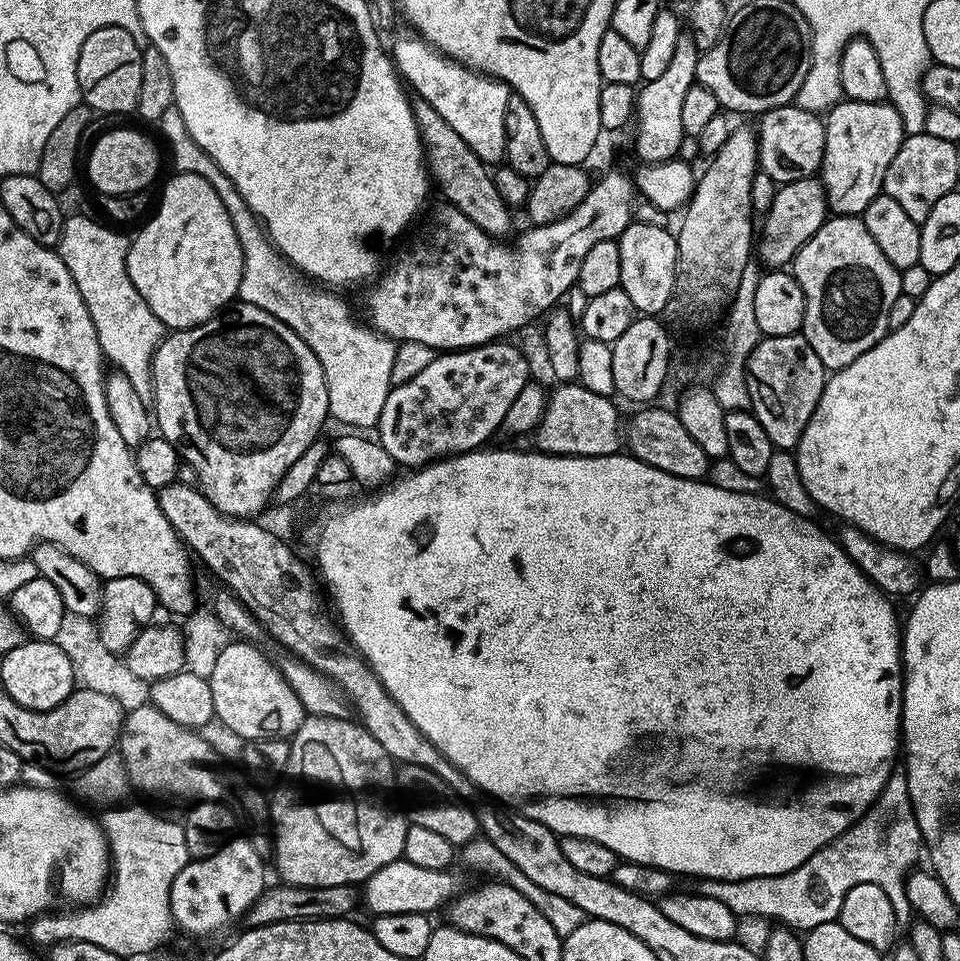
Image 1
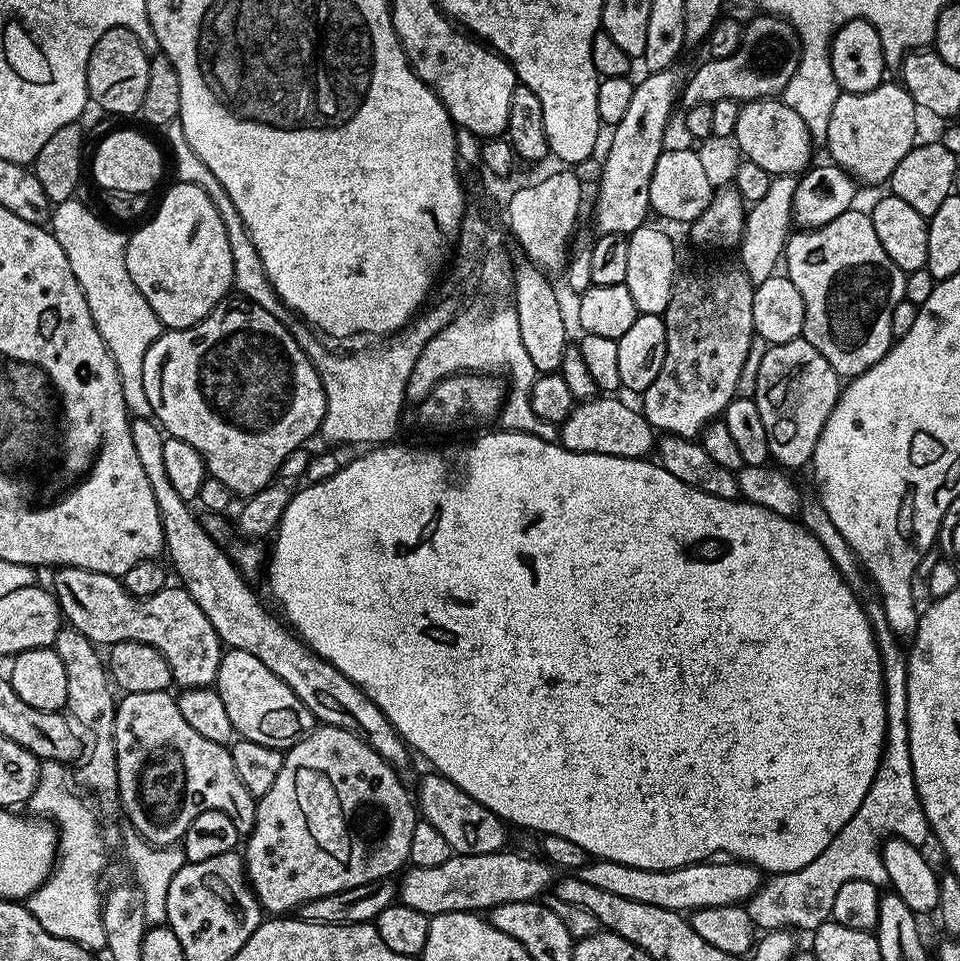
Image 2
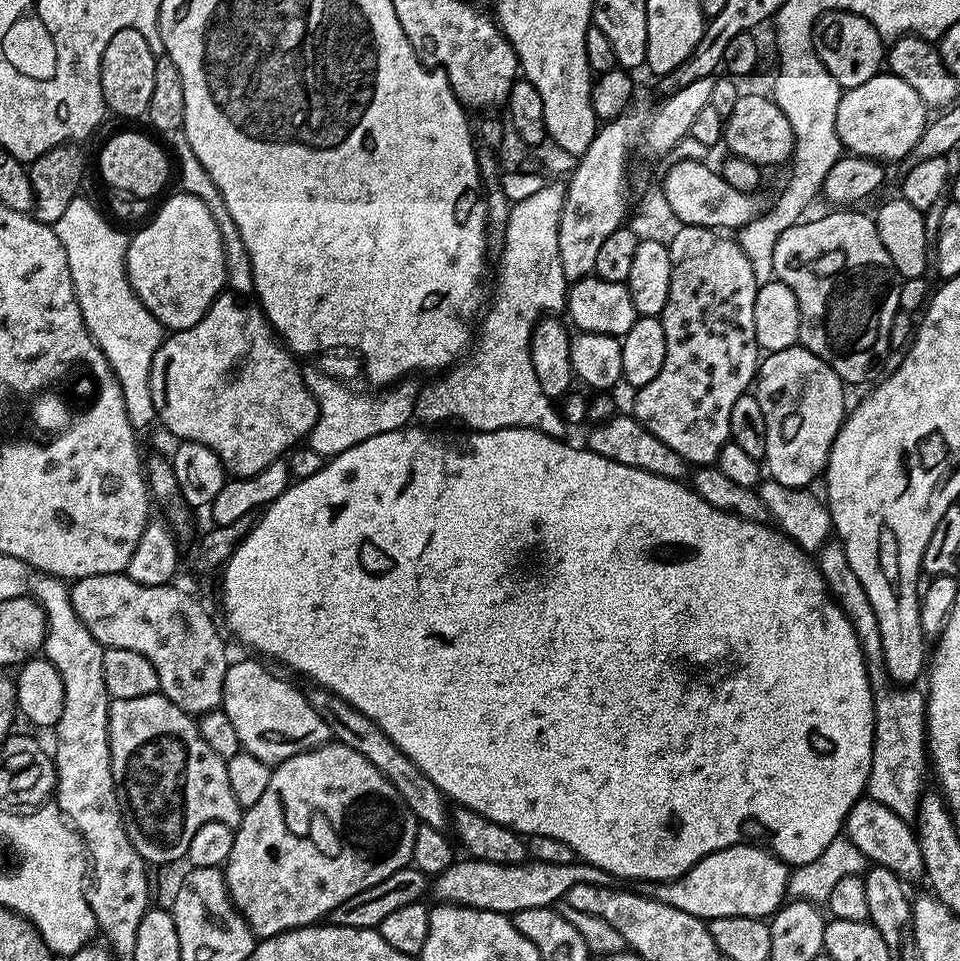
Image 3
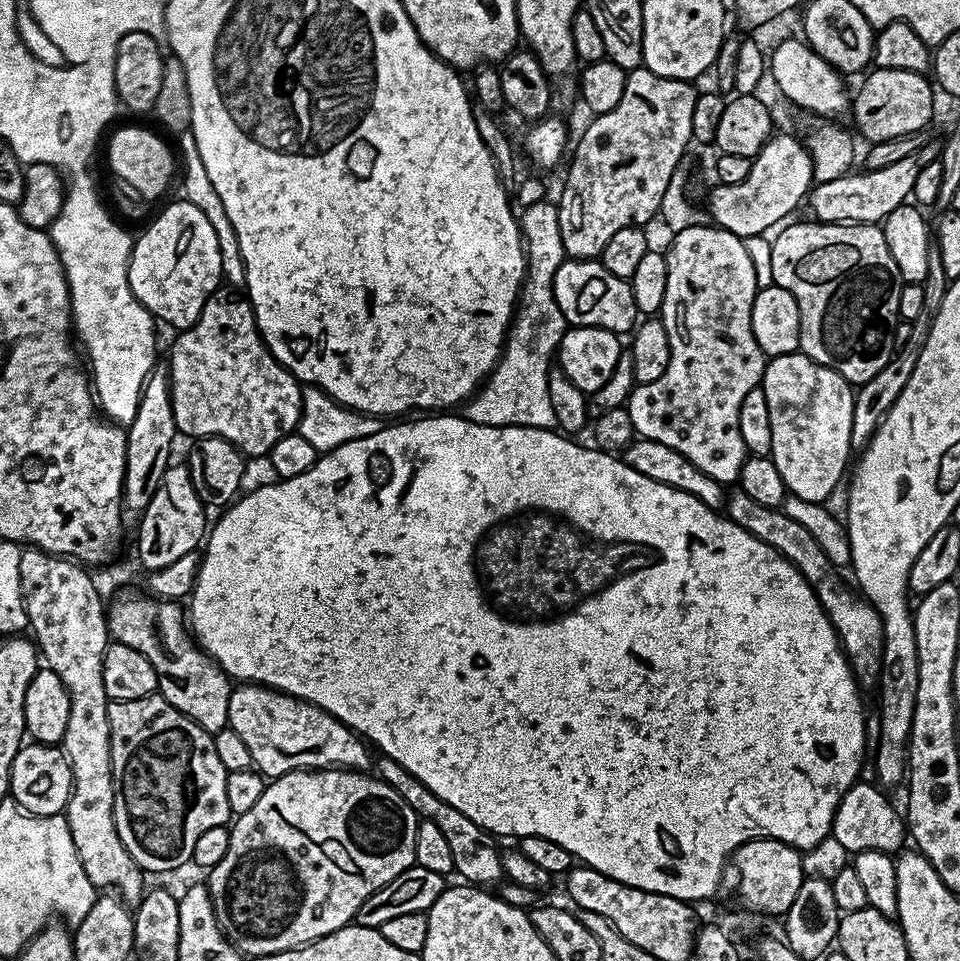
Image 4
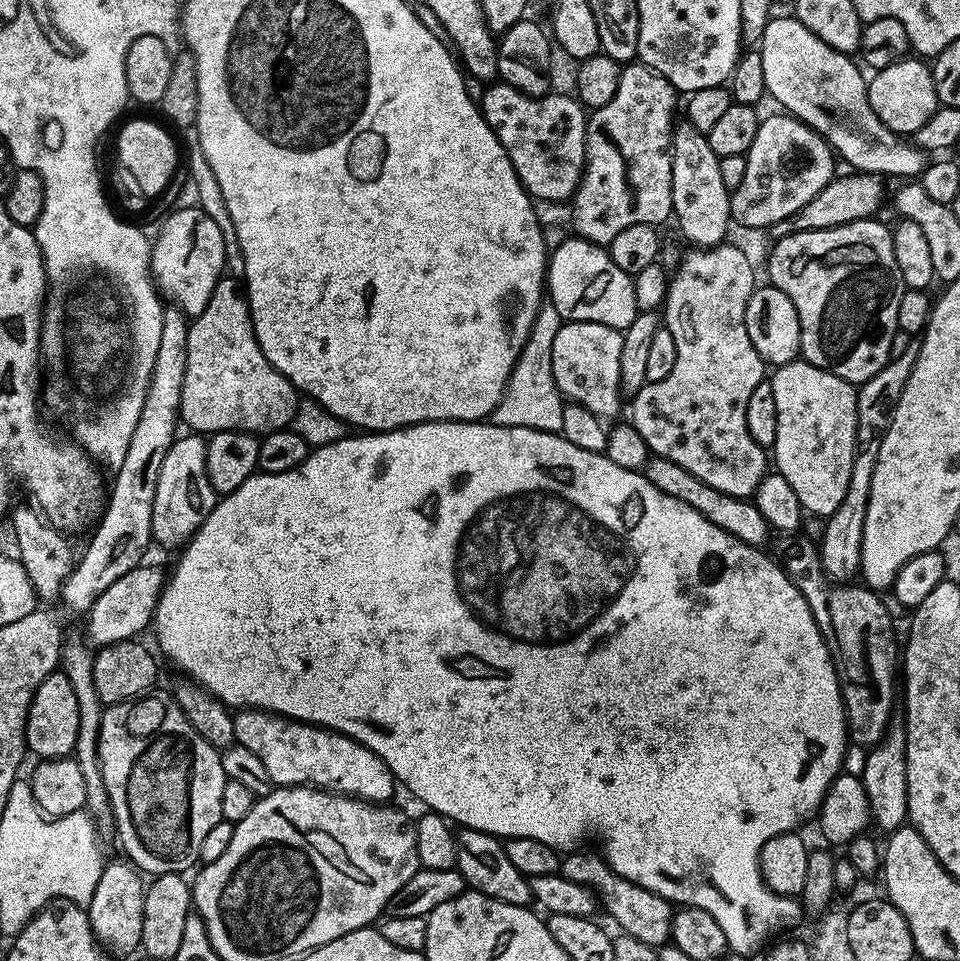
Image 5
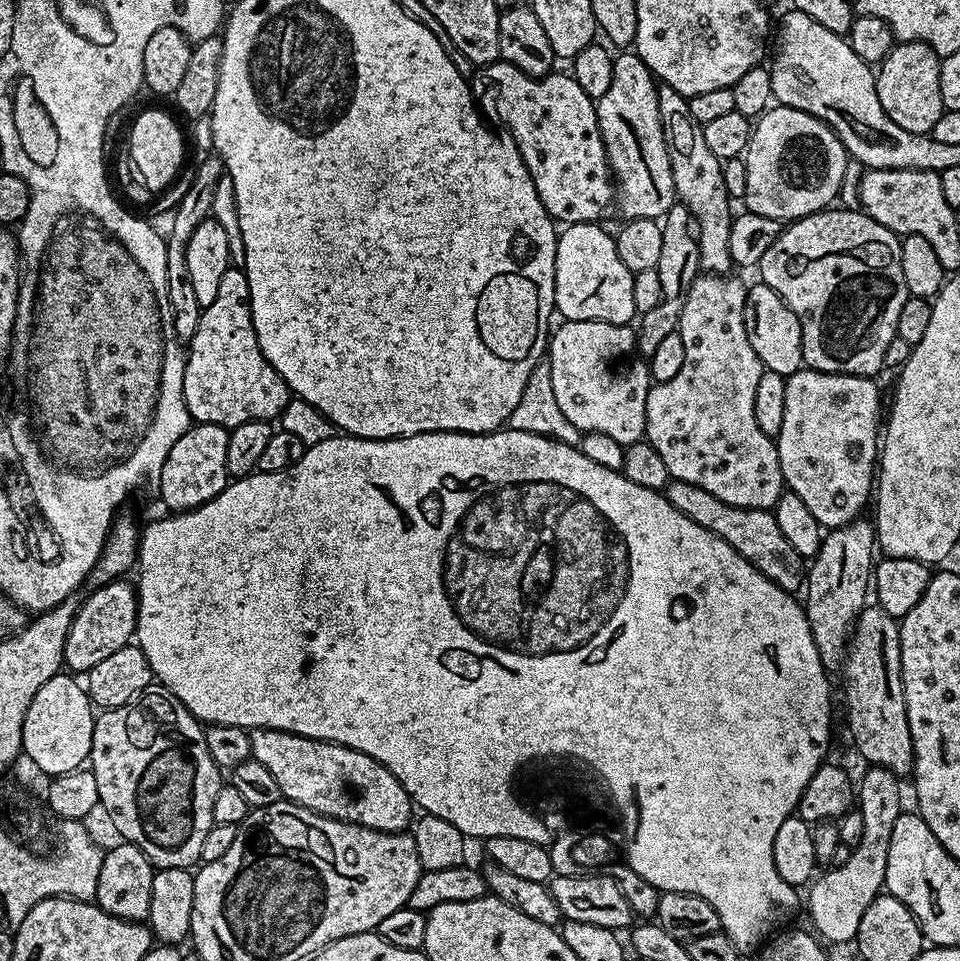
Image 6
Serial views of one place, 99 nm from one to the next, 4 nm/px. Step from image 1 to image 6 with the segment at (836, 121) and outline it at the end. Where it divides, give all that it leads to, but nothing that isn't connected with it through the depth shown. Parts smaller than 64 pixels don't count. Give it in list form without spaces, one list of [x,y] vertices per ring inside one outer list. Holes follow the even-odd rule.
[[[921,40],[900,42],[893,47],[891,54],[880,61],[875,69],[878,99],[882,110],[902,128],[910,132],[931,133],[944,113],[940,89],[940,61],[936,51]]]

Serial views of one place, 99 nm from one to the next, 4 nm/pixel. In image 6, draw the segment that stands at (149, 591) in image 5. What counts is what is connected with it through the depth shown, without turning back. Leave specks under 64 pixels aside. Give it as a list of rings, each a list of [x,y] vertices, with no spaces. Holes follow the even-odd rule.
[[[121,578],[110,584],[93,587],[93,592],[85,598],[84,604],[82,600],[77,607],[64,647],[65,665],[73,673],[86,674],[98,666],[98,662],[103,662],[108,655],[114,654],[114,650],[122,650],[122,646],[133,643],[136,635],[136,590],[126,581]]]

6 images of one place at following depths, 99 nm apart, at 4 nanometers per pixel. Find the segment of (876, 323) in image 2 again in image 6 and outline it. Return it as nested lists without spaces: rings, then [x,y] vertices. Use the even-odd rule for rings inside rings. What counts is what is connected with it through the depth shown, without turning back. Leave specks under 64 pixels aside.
[[[829,207],[821,212],[811,213],[806,217],[793,220],[781,231],[780,237],[762,254],[758,265],[759,279],[766,286],[770,286],[783,298],[786,306],[794,310],[798,322],[802,326],[802,350],[804,351],[804,363],[807,367],[816,368],[820,372],[841,372],[847,376],[875,377],[876,371],[884,368],[886,358],[886,346],[890,346],[892,339],[896,337],[896,327],[898,326],[898,314],[902,310],[902,302],[909,298],[906,290],[906,278],[902,278],[902,254],[900,253],[901,237],[891,232],[886,226],[882,226],[874,218],[870,218],[863,210],[851,212],[848,208]]]

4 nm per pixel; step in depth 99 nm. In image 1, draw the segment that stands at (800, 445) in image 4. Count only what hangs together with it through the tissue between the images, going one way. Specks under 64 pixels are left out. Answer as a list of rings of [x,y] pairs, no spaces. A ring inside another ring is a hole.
[[[803,334],[764,336],[754,346],[754,354],[748,359],[746,386],[750,386],[751,413],[762,422],[773,449],[795,449],[818,398],[822,398],[825,379],[826,370]]]

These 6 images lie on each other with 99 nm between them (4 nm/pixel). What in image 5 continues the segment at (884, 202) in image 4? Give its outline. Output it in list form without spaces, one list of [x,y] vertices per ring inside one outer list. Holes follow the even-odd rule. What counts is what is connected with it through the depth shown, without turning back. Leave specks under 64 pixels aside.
[[[853,172],[848,176],[836,176],[796,213],[790,214],[777,224],[770,225],[766,229],[767,235],[772,235],[771,239],[778,241],[790,234],[826,230],[834,226],[849,224],[852,221],[871,219],[878,214],[876,212],[884,200],[883,182],[885,181],[875,174]]]

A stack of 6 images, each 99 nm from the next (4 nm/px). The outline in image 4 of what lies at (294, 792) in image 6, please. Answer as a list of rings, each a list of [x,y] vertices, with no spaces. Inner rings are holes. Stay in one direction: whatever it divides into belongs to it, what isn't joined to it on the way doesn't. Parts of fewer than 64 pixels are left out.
[[[244,682],[233,687],[228,727],[234,730],[234,734],[238,734],[238,738],[242,738],[242,742],[246,742],[246,750],[250,750],[255,771],[265,778],[275,778],[300,768],[368,770],[374,764],[374,756],[368,753],[369,745],[342,721],[334,719],[329,712],[322,711],[318,706],[288,696],[285,692],[275,692],[273,688],[265,688],[262,684]]]

